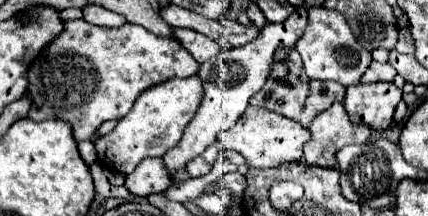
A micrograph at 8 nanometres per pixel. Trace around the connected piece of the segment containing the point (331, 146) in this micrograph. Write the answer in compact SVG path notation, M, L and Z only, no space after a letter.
M335 102L331 108L323 110L309 126L311 140L305 144L303 160L309 166L335 168L335 154L347 144L367 142L371 128L367 124L355 124L349 120L345 108Z

